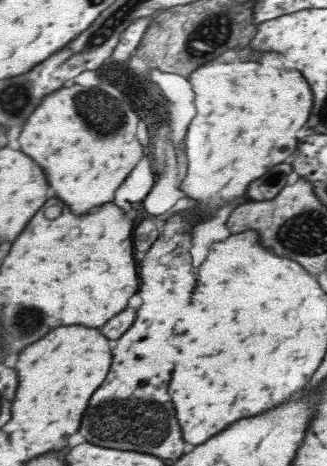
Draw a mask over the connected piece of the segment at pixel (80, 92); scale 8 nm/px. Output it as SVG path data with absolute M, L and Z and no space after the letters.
M66 84L43 98L19 132L19 150L29 156L45 174L49 188L73 216L113 200L113 192L135 168L143 148L135 138L137 116L100 87Z

